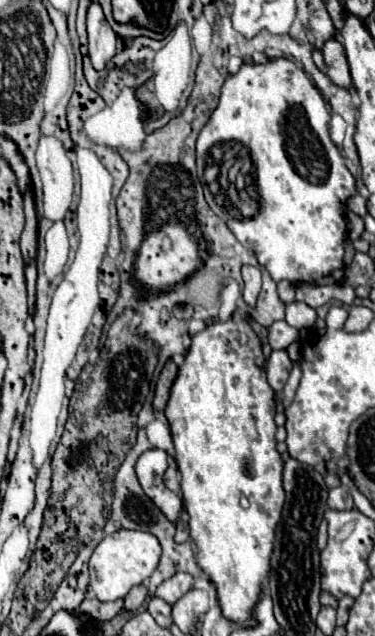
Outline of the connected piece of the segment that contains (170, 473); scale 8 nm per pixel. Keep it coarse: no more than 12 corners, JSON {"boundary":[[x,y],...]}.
{"boundary":[[171,462],[165,472],[165,486],[179,494],[179,472]]}

